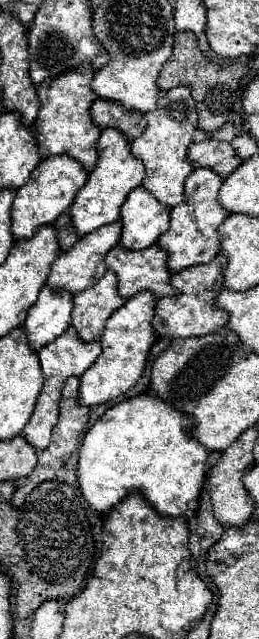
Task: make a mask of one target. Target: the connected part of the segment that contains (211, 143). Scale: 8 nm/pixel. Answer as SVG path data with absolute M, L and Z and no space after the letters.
M204 140L204 142L192 144L190 152L188 152L188 160L196 168L210 168L212 172L216 172L218 176L224 176L224 178L242 164L242 160L236 156L234 148L230 144L218 142L218 140Z

